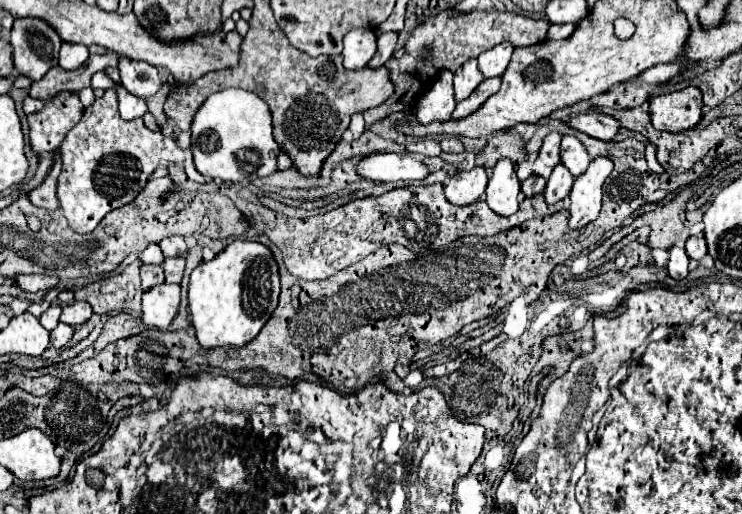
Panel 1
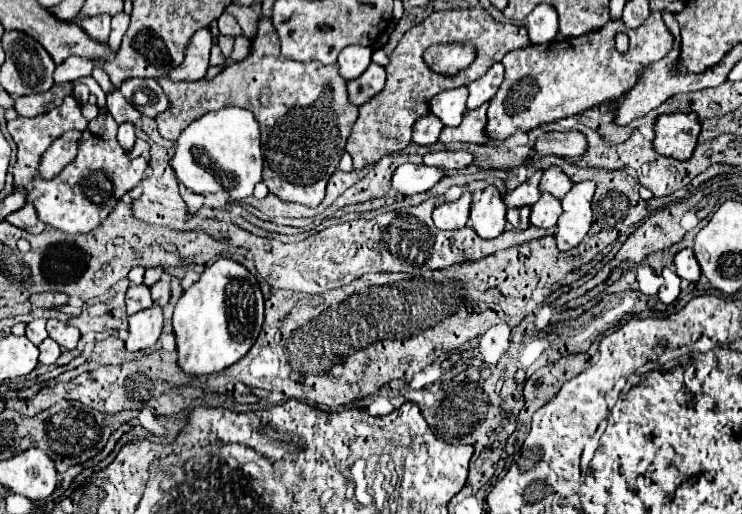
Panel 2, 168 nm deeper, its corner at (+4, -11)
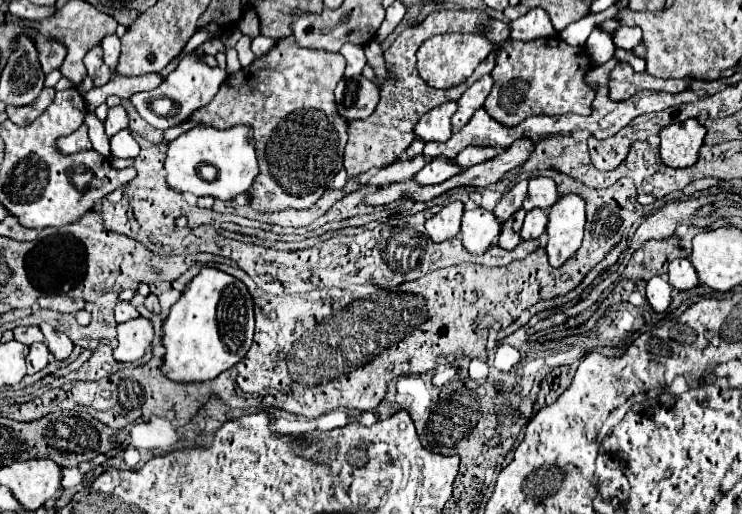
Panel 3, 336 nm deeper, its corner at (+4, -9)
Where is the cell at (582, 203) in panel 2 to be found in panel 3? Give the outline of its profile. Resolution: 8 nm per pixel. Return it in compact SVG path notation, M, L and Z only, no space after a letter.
M566 195L552 205L548 211L548 263L552 267L562 267L578 249L584 235L584 199L578 195Z

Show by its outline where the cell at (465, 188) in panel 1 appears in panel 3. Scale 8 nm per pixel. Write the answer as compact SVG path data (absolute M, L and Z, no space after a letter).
M454 201L446 205L440 213L436 213L432 219L426 221L426 233L430 241L442 243L446 239L452 239L460 233L460 219L462 219L464 205L460 201Z

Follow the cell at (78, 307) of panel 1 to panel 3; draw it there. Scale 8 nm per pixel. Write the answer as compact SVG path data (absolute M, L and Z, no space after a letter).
M40 323L38 327L40 327L40 331L44 333L44 343L46 343L48 351L52 353L52 357L54 357L56 361L68 359L68 355L70 355L72 349L74 349L72 341L70 341L64 333L56 331L56 329L54 329L52 325L48 325L48 323Z

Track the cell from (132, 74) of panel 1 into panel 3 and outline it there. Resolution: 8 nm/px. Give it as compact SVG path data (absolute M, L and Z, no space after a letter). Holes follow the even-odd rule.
M218 37L208 39L206 43L202 43L202 45L200 45L198 49L194 49L192 53L186 53L186 55L182 57L182 61L178 63L178 67L176 67L156 89L132 95L130 101L134 103L134 107L136 107L136 111L140 113L140 117L146 119L146 121L148 121L150 125L154 125L156 129L162 129L162 131L164 131L164 129L168 129L168 127L180 125L180 123L186 121L196 109L208 105L208 103L214 99L216 91L220 89L220 85L226 81L228 75L226 75L226 71L220 69L220 67L208 67L208 65L202 61L202 55L204 55L204 53L206 53L206 55L216 55L216 53L220 53L220 51L224 51L224 43L222 43ZM158 99L170 99L170 103L174 103L174 113L168 113L168 117L156 115L154 109L152 109L152 103L158 101Z

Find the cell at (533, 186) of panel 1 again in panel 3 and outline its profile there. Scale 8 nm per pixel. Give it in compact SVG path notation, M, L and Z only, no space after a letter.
M520 209L516 211L502 227L502 233L498 237L498 243L502 245L502 249L514 249L518 243L520 243L520 227L522 227L522 221L524 221L524 215L526 211Z

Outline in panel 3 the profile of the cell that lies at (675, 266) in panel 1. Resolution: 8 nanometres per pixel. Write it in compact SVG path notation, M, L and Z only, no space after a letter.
M652 277L646 285L646 301L656 313L664 313L668 309L670 293L672 293L672 287L664 277Z

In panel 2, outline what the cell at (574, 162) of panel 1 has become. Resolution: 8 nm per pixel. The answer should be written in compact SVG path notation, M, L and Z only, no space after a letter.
M548 167L542 175L540 181L540 191L548 191L552 195L556 195L558 199L562 199L570 189L572 189L572 179L568 179L568 175L564 175L564 171L560 171L558 167Z

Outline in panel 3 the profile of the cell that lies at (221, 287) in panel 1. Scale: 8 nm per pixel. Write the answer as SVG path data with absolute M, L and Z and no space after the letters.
M204 267L182 293L182 297L172 305L164 325L162 325L162 345L166 347L166 355L162 359L162 373L176 383L196 383L216 379L222 371L234 367L250 349L254 337L254 303L242 281L236 277Z

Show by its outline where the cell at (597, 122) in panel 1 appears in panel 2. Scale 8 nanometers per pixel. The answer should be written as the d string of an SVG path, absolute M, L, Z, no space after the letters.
M548 131L532 145L532 155L562 155L568 159L580 159L588 143L580 131Z

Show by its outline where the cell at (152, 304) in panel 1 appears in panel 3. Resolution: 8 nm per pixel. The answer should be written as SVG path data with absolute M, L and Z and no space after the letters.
M144 317L118 325L118 337L116 337L118 347L114 349L114 359L120 363L138 361L150 347L152 337L154 337L152 323Z

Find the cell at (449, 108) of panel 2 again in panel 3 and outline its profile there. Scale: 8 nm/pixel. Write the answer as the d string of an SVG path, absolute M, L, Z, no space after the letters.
M448 101L442 103L440 107L428 111L414 127L416 139L430 143L430 141L448 141L452 135L452 125L450 119L456 113L456 103Z

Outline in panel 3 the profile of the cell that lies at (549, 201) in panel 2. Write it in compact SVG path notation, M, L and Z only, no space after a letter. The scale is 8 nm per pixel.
M532 209L532 213L526 213L524 225L520 229L520 239L530 241L530 239L538 239L542 233L546 233L546 223L548 217L542 209Z

